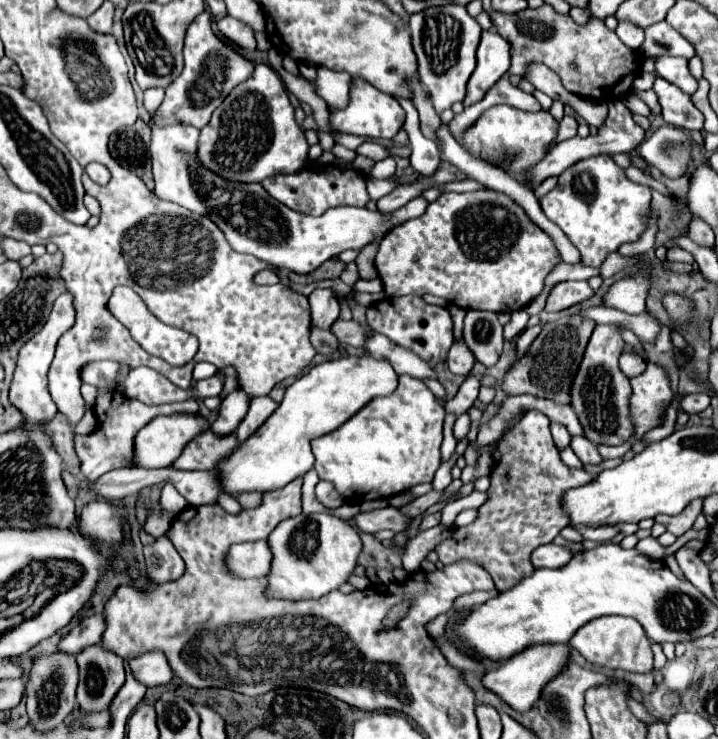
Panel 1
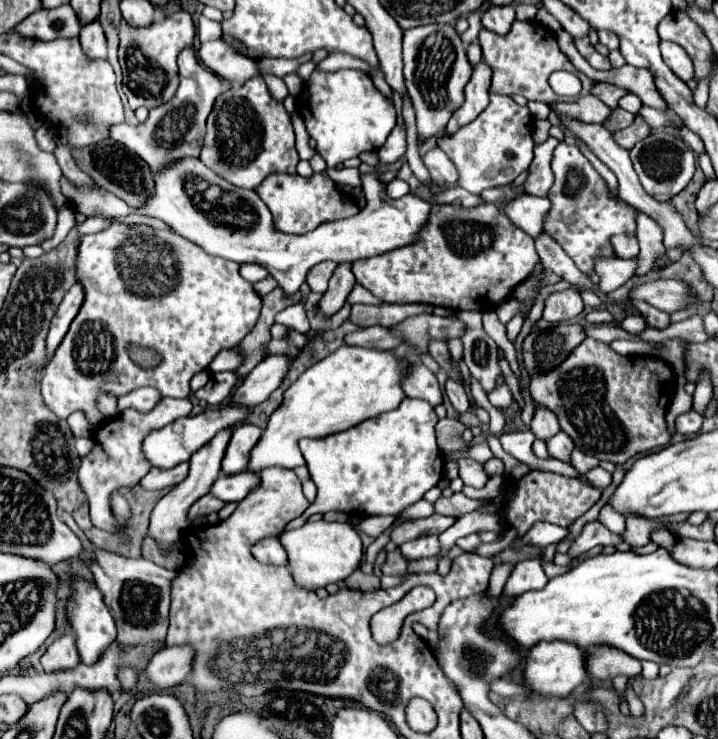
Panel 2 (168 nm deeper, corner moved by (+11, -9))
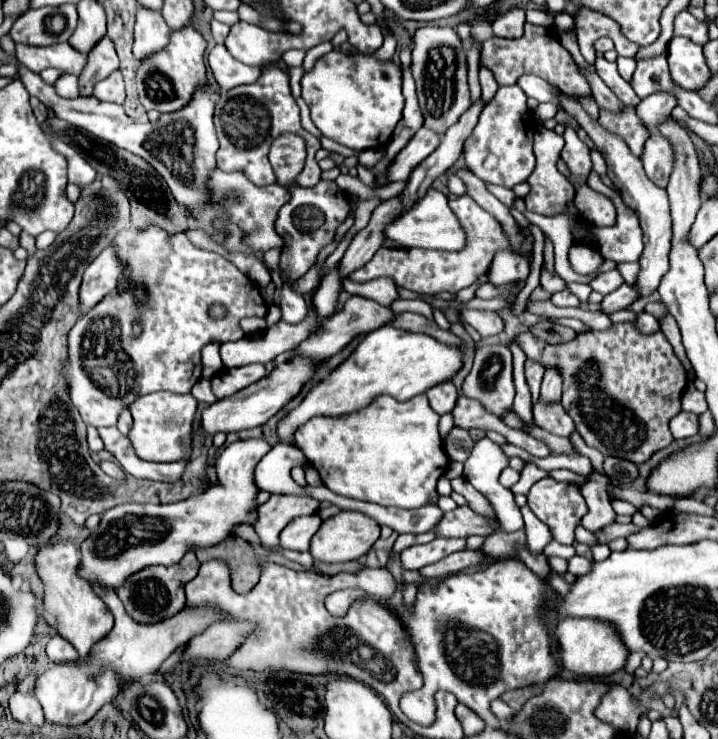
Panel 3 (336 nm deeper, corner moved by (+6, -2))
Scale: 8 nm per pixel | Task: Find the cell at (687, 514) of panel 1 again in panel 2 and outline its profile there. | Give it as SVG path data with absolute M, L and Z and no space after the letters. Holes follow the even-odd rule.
M631 517L631 519L627 519L627 527L621 533L621 539L631 547L647 545L651 531L655 531L659 527L667 527L667 523L653 523L649 519L633 519Z

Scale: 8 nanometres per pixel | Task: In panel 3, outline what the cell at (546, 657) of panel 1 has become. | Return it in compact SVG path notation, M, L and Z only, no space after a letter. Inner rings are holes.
M586 618L562 620L554 630L554 640L558 642L558 656L562 668L584 678L600 678L614 674L622 670L628 656L626 646L618 642L618 634L614 634L610 626L602 626L600 622L590 622Z

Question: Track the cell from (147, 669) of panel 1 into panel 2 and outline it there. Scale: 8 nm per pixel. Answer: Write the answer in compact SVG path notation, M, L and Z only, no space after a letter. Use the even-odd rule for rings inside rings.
M191 645L165 647L159 651L145 669L145 675L155 683L157 689L167 689L189 679L193 671L195 649Z

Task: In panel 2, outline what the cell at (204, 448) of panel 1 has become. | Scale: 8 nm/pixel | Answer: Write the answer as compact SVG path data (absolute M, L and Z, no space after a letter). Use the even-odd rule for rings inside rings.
M179 463L179 465L173 467L173 469L157 469L157 467L153 467L153 469L149 471L149 475L145 475L145 477L139 481L139 485L141 485L143 489L151 489L151 491L175 487L175 485L179 485L179 483L187 477L187 471L189 471L189 465L187 465L187 463Z

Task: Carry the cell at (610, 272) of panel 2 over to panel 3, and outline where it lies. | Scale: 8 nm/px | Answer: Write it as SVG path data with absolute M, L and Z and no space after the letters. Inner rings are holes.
M614 268L614 270L610 270L610 272L604 272L604 274L600 274L600 276L596 276L592 282L590 282L590 286L592 286L592 290L596 290L596 292L600 292L600 294L610 294L610 292L614 292L618 286L622 286L624 284L624 278L622 278L622 274L618 272L618 268Z

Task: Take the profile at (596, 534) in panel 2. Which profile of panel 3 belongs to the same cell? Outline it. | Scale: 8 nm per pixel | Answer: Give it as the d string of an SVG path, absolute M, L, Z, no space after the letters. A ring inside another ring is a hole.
M594 472L588 478L590 480L582 486L586 504L588 504L588 514L582 518L582 522L586 522L586 530L598 532L604 526L612 524L616 514L610 506L610 498L608 498L608 492L606 492L608 478L600 472Z

